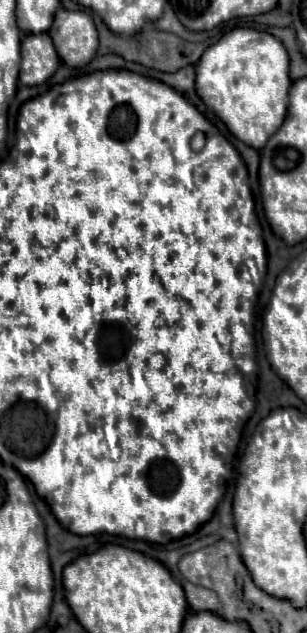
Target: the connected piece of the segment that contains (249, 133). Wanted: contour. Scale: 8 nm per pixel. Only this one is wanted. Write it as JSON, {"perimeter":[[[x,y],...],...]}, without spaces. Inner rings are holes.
{"perimeter":[[[232,29],[218,43],[208,47],[196,63],[196,93],[206,107],[242,143],[262,149],[268,137],[282,125],[288,107],[288,53],[270,33],[256,29]]]}

